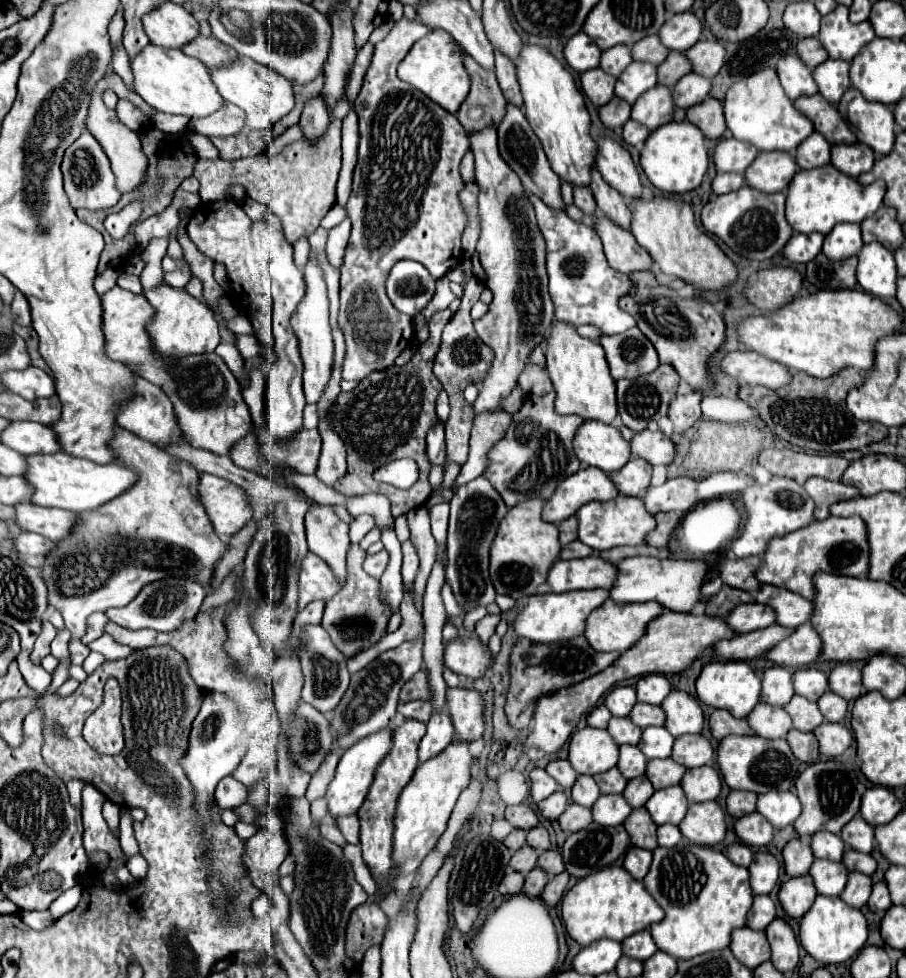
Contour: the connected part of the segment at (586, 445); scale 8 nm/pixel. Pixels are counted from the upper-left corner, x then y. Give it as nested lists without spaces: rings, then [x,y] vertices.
[[[585,421],[581,425],[581,429],[577,431],[577,435],[575,435],[573,447],[575,447],[575,453],[577,453],[579,461],[583,463],[583,467],[587,467],[587,465],[599,467],[605,473],[619,471],[631,459],[629,441],[625,441],[621,437],[621,431],[617,427],[607,425],[607,423],[601,423],[601,421]]]

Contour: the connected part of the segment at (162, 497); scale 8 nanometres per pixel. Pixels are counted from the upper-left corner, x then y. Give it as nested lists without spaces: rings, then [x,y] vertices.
[[[121,427],[115,429],[111,445],[119,463],[137,471],[139,481],[97,511],[81,513],[79,527],[47,555],[43,565],[49,605],[63,613],[73,639],[83,637],[91,613],[125,607],[141,593],[141,587],[153,581],[185,577],[209,591],[215,565],[227,549],[227,543],[217,537],[203,503],[191,491],[191,483],[199,483],[201,475],[193,465],[169,457],[157,445]]]

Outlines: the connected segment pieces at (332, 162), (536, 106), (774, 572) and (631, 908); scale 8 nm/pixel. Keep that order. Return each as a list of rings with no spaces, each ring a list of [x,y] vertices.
[[[333,119],[327,133],[317,143],[295,141],[281,155],[267,157],[255,155],[237,161],[217,159],[197,159],[193,175],[201,183],[199,195],[203,203],[219,201],[225,197],[229,185],[241,183],[247,189],[247,195],[253,201],[265,203],[273,209],[283,221],[285,237],[289,243],[295,243],[301,237],[309,237],[335,205],[335,185],[341,171],[341,121]]]
[[[523,45],[521,57],[517,59],[515,67],[525,101],[523,109],[527,121],[539,137],[551,169],[573,187],[589,187],[599,149],[595,139],[589,135],[589,113],[585,109],[583,95],[575,87],[573,77],[547,49],[537,45]]]
[[[829,517],[825,521],[813,521],[811,525],[797,529],[785,537],[773,539],[767,547],[763,565],[757,571],[761,583],[785,587],[799,593],[805,599],[813,597],[813,575],[817,571],[865,577],[869,571],[869,545],[865,521],[861,517]]]
[[[609,865],[593,875],[587,875],[567,891],[561,901],[561,919],[571,939],[585,947],[603,937],[623,941],[625,937],[651,927],[651,923],[661,921],[663,911],[645,891],[641,881],[633,879],[623,867]]]

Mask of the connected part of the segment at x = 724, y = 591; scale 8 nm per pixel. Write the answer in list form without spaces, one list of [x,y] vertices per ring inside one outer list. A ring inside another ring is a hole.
[[[723,585],[721,591],[717,595],[713,595],[707,601],[707,615],[719,615],[719,617],[727,617],[729,611],[733,611],[733,607],[741,605],[741,603],[753,603],[753,595],[741,589],[733,589],[729,585]]]

